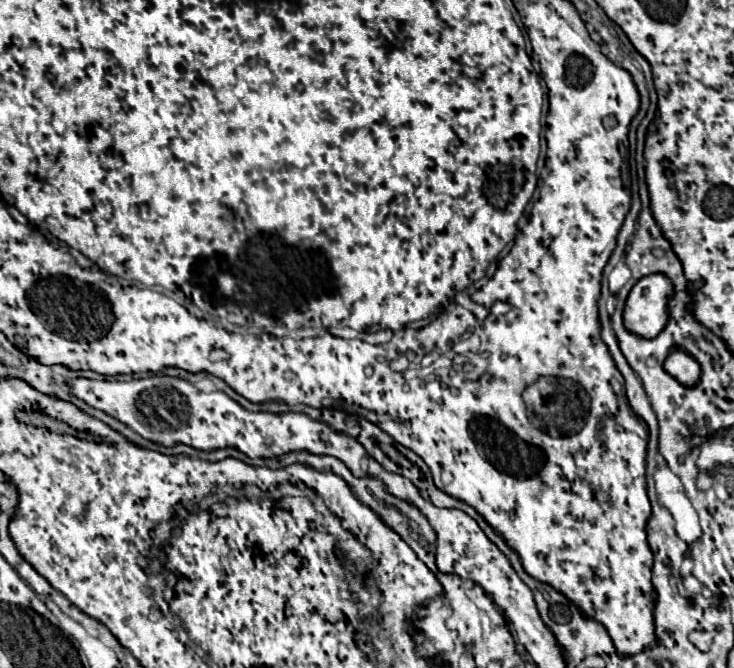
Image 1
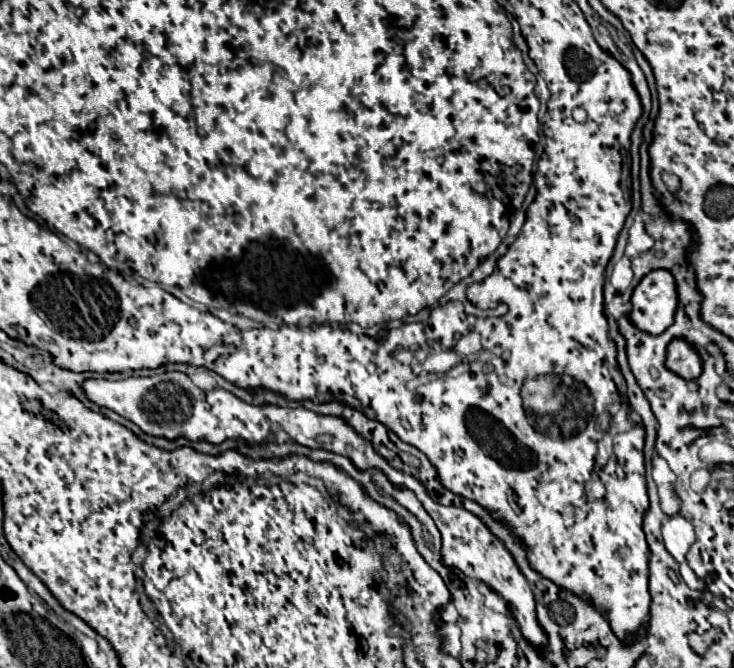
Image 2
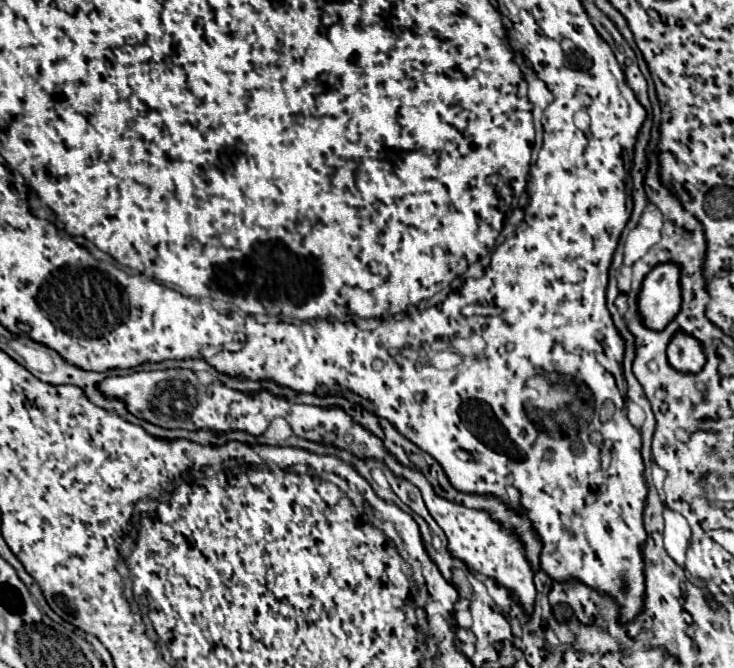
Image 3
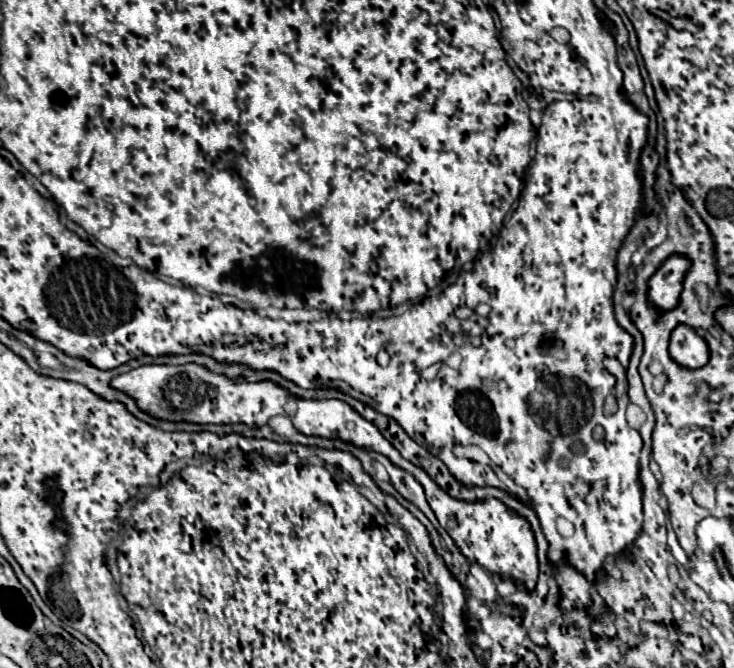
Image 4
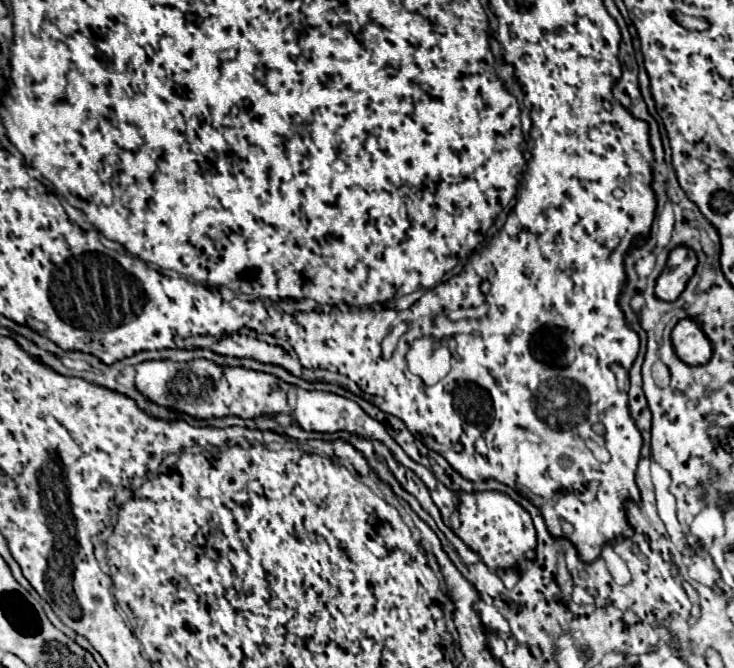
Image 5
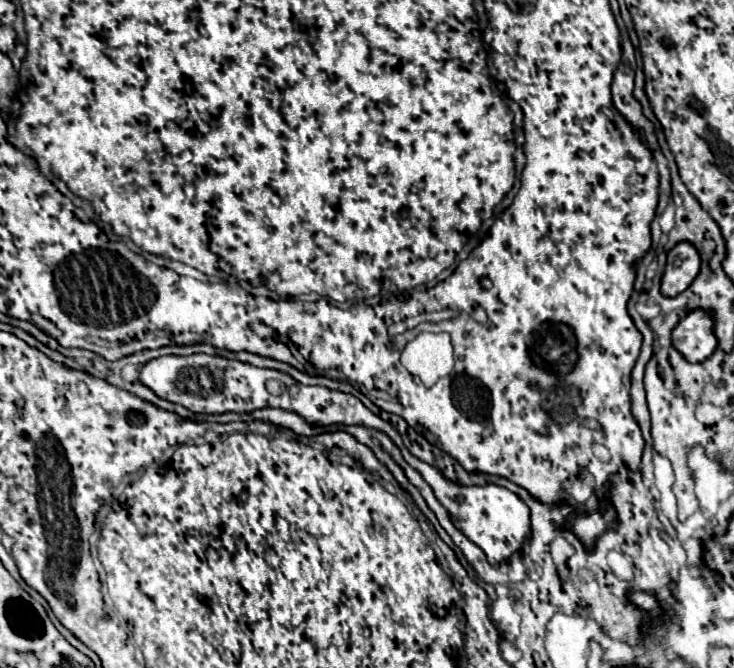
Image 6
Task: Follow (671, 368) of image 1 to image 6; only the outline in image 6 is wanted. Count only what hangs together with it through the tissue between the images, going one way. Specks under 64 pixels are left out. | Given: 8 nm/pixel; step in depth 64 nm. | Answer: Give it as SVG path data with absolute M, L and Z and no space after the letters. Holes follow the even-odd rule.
M704 308L692 310L674 328L672 344L688 362L706 360L718 348L718 340L714 336L712 312Z

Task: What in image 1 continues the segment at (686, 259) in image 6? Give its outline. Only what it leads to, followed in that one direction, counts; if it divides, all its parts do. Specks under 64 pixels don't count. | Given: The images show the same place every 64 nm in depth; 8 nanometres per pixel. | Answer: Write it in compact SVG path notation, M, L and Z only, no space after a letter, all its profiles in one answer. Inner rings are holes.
M652 274L638 280L626 300L626 328L638 336L656 338L664 330L664 324L668 324L668 296L672 296L668 276Z

